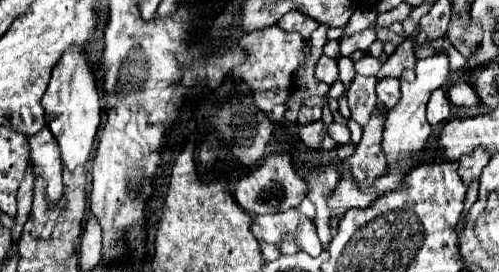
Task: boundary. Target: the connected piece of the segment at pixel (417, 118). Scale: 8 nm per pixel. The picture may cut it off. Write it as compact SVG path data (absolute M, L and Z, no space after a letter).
M439 52L425 60L417 60L415 82L405 82L402 77L398 78L401 85L401 100L393 110L389 110L387 122L385 122L385 134L383 134L383 150L385 150L385 158L387 158L389 166L393 166L397 162L397 158L409 158L409 156L417 154L425 146L427 138L433 132L431 124L425 118L425 106L429 102L431 92L435 88L443 86L443 82L447 82L447 74L451 74L449 56L445 52Z

